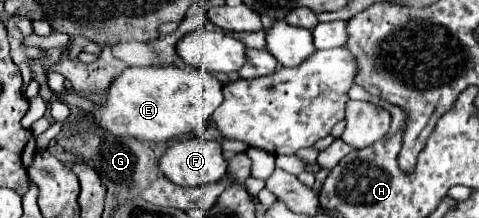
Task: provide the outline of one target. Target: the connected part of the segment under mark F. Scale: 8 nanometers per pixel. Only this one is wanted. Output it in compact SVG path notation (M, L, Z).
M188 136L183 140L170 143L167 151L159 159L161 173L175 181L177 185L209 185L223 179L227 171L227 161L223 159L221 145L217 141L206 141L198 136Z

